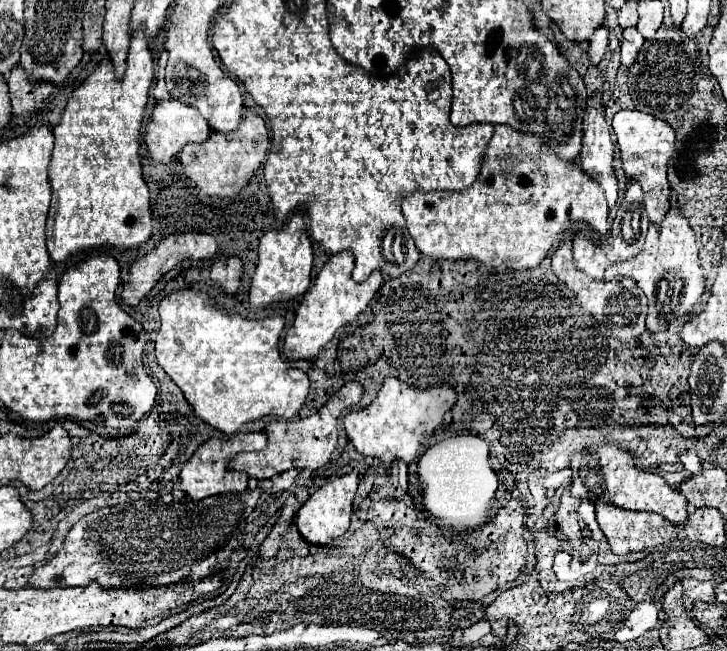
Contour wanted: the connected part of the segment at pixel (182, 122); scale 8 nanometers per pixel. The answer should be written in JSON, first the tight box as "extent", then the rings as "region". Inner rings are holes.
{"extent":[145,99,211,165],"region":[[[165,99],[165,101],[157,101],[155,103],[155,109],[153,109],[153,115],[149,119],[149,125],[145,129],[145,145],[147,145],[147,151],[149,151],[149,157],[153,157],[157,163],[163,163],[163,165],[173,165],[173,157],[177,157],[177,153],[183,149],[183,145],[187,143],[199,143],[199,141],[205,141],[211,133],[211,127],[209,123],[203,119],[203,115],[183,103],[183,101],[177,101],[177,99]]]}

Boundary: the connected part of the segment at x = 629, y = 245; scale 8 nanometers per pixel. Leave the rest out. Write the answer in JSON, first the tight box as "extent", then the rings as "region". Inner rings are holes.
{"extent":[573,181,649,277],"region":[[[631,181],[625,195],[623,195],[621,205],[617,207],[613,227],[611,227],[609,235],[601,243],[593,243],[589,237],[585,237],[581,233],[573,237],[575,265],[581,271],[585,271],[587,275],[591,275],[591,277],[603,277],[605,267],[609,267],[615,261],[625,261],[625,259],[633,257],[635,253],[639,253],[639,249],[643,245],[643,239],[645,239],[645,233],[647,233],[647,227],[649,227],[649,219],[647,219],[645,205],[643,205],[643,191],[641,191],[637,181]]]}

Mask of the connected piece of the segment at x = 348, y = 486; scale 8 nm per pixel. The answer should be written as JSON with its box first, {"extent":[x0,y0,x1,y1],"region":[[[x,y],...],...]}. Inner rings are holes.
{"extent":[297,471,359,545],"region":[[[351,471],[339,479],[333,479],[329,483],[325,483],[323,487],[319,487],[297,511],[297,527],[299,533],[303,535],[305,541],[315,543],[315,545],[329,545],[333,539],[337,539],[339,535],[343,535],[349,527],[349,517],[351,517],[351,509],[353,509],[353,497],[357,491],[357,483],[359,483],[359,471]]]}

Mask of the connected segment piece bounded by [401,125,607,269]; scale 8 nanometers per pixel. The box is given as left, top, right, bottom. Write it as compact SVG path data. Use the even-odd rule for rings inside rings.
M495 125L493 137L491 137L491 141L489 141L489 145L487 145L487 149L485 149L485 153L483 153L481 173L479 173L477 181L475 181L469 189L459 191L459 193L457 193L457 191L429 191L429 193L419 193L419 191L417 191L417 193L407 195L407 197L403 199L403 203L401 203L401 207L403 207L403 217L405 217L405 221L407 221L407 231L409 231L409 235L413 237L413 241L415 241L415 245L417 245L417 249L419 249L421 253L425 253L425 255L429 255L429 257L435 257L435 259L451 259L451 261L473 257L473 259L483 261L485 265L493 265L493 267L527 269L527 267L539 265L539 263L545 259L545 255L549 253L551 245L557 243L557 241L561 241L561 239L563 239L563 233L567 233L569 227L571 227L573 223L577 223L577 221L591 221L591 227L593 227L601 237L607 235L607 201L605 201L603 187L601 187L599 183L595 183L579 165L575 165L575 163L565 163L563 159L559 159L559 157L543 143L543 139L541 139L539 135L535 135L535 133L521 133L521 131L515 131L515 129L507 127L507 125Z

